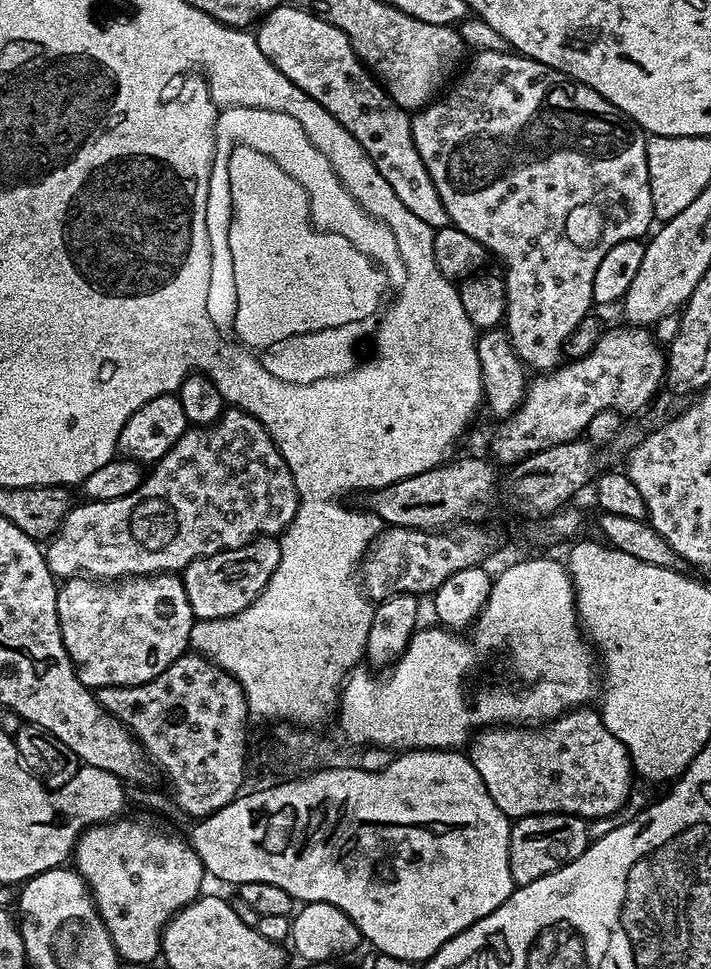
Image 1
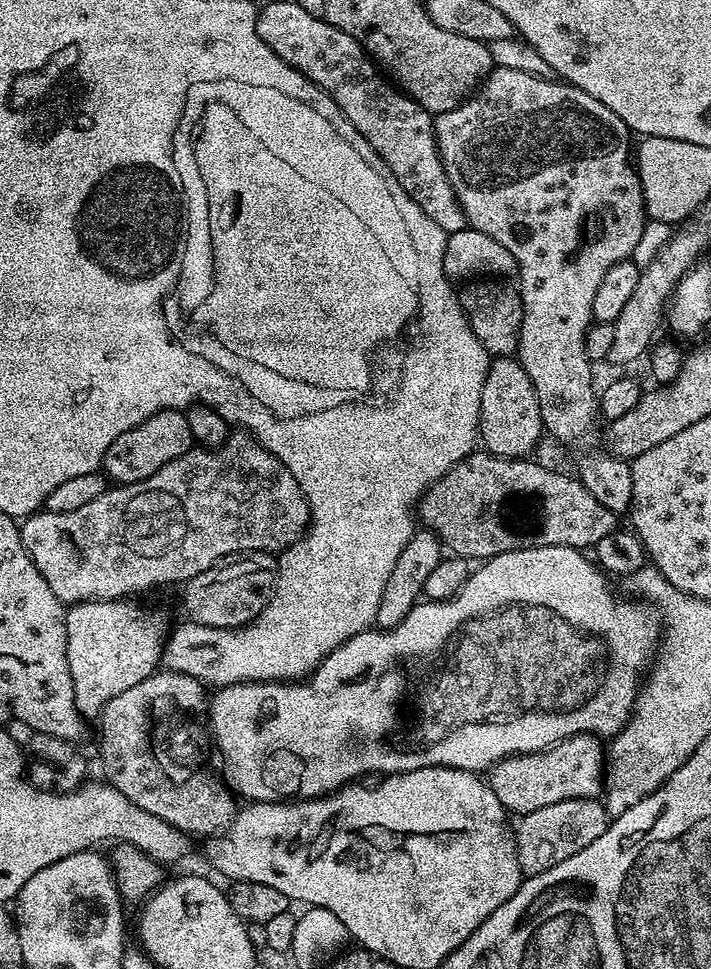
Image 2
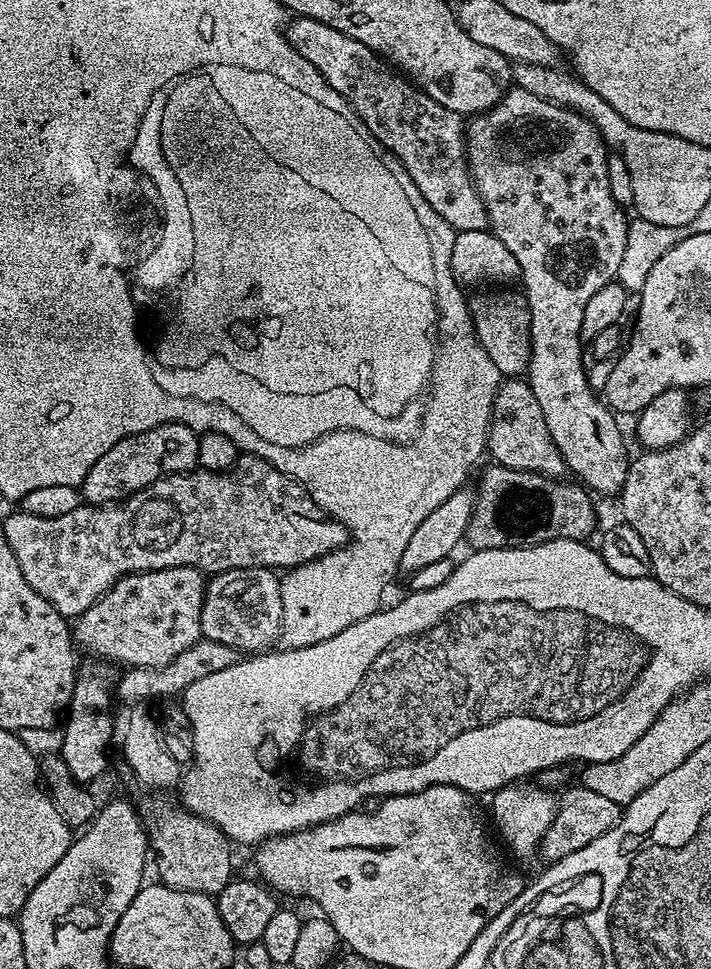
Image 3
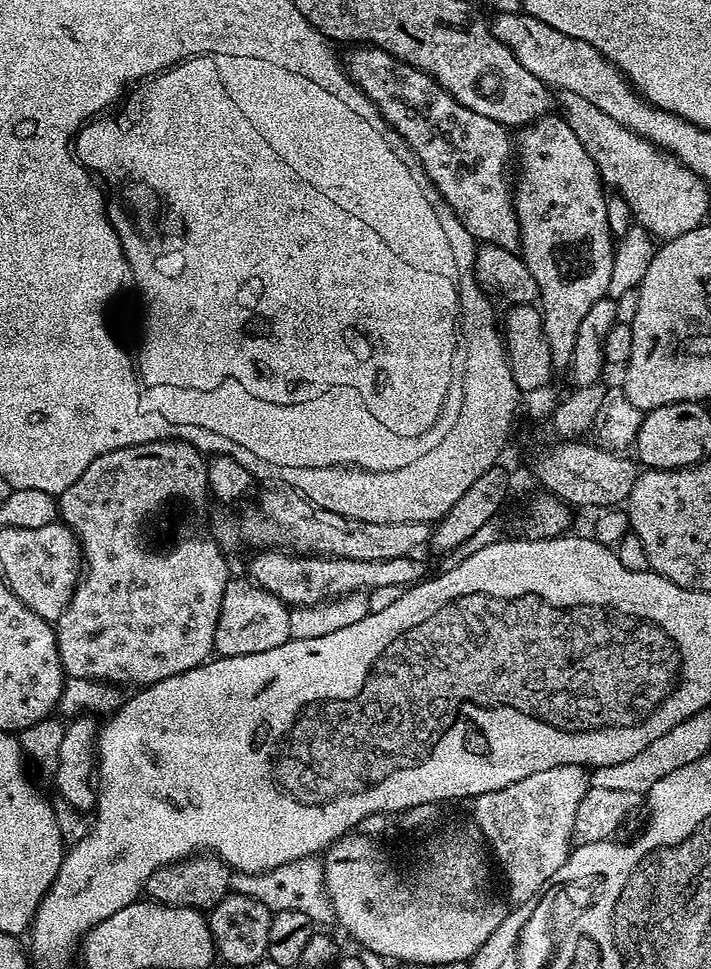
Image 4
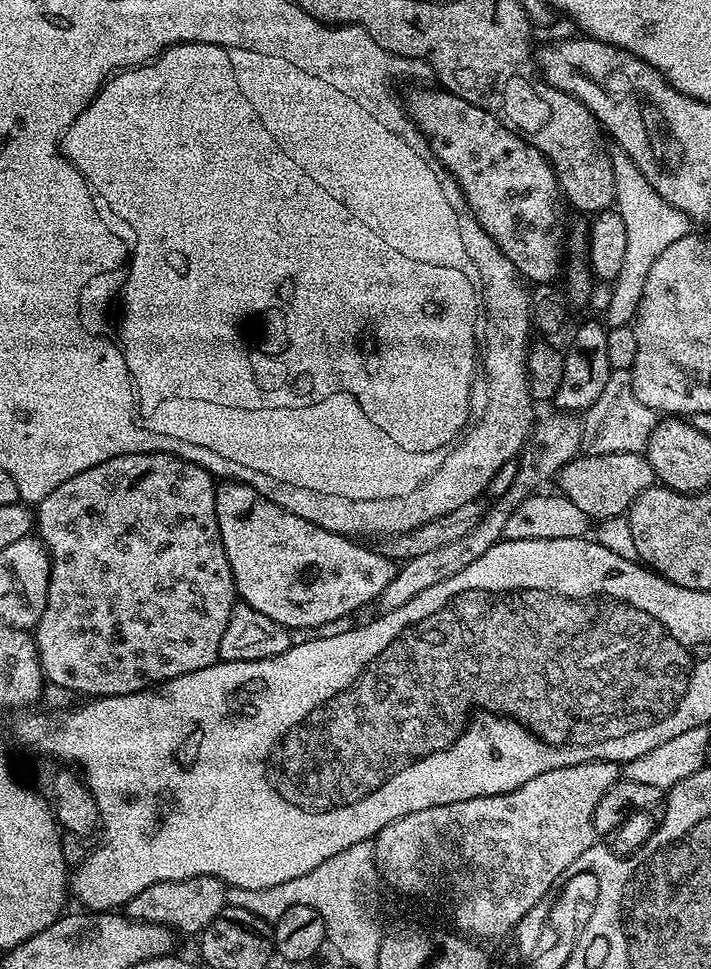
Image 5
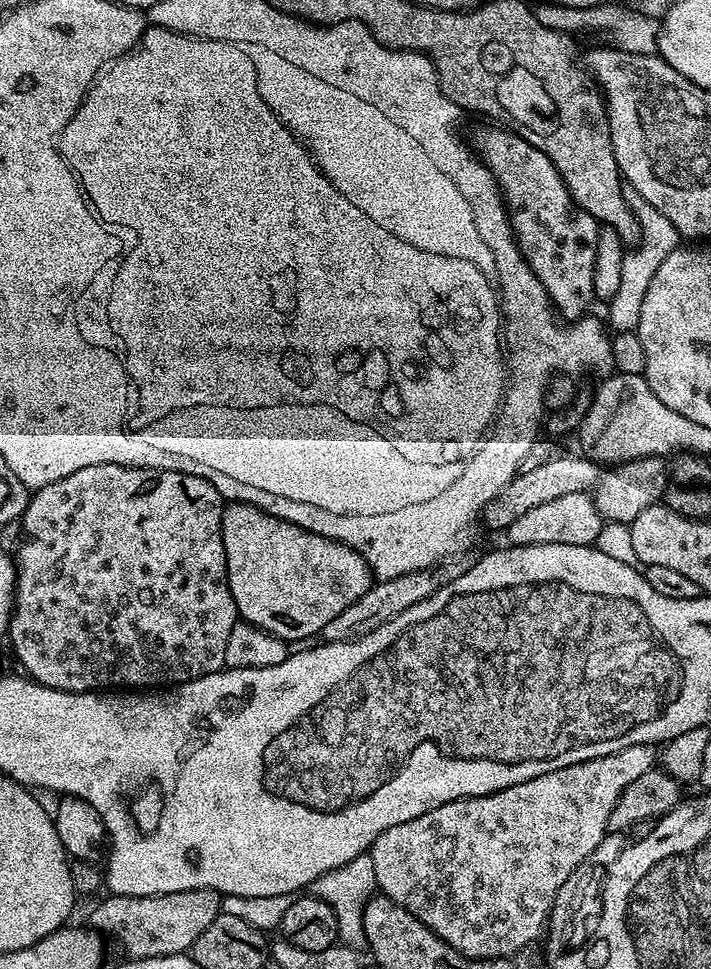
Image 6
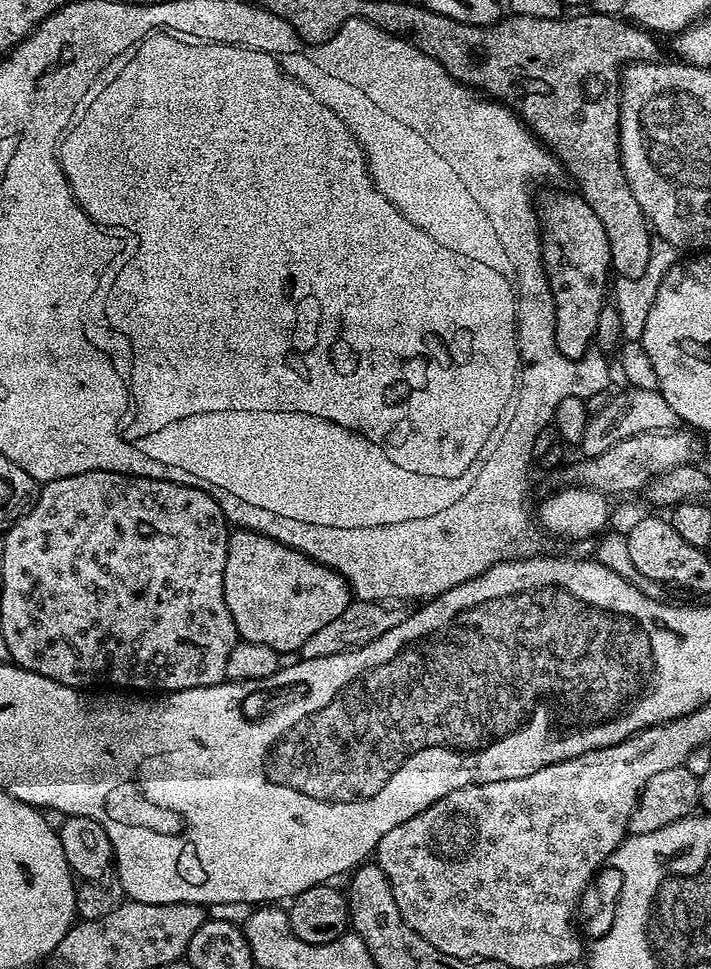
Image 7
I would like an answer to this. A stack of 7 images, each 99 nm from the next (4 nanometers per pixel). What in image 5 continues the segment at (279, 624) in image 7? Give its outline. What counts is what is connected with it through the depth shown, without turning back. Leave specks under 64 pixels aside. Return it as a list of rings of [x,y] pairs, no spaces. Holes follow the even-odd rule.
[[[231,478],[217,483],[214,510],[218,518],[218,534],[230,562],[236,583],[236,595],[258,614],[266,614],[274,622],[289,630],[295,628],[320,628],[332,624],[368,603],[379,601],[382,590],[390,586],[398,564],[389,556],[366,548],[365,543],[331,532],[263,496],[254,486]]]

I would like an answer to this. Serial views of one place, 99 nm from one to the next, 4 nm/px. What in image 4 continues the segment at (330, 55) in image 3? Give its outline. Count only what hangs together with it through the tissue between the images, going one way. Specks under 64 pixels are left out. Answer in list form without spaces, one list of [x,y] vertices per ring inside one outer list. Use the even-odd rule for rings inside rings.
[[[356,46],[353,48],[356,49],[349,54],[348,60],[346,56],[348,77],[360,87],[362,94],[366,94],[366,98],[370,98],[370,102],[374,102],[374,106],[382,114],[384,121],[403,138],[406,146],[410,146],[410,150],[418,158],[422,170],[428,175],[429,182],[438,190],[438,194],[442,194],[442,198],[448,203],[450,210],[454,210],[454,214],[460,219],[462,226],[481,245],[493,244],[494,246],[504,247],[508,251],[516,252],[520,247],[520,227],[518,226],[518,218],[516,217],[516,208],[512,204],[514,188],[510,183],[510,172],[508,176],[508,159],[511,161],[514,156],[514,140],[510,135],[509,129],[505,128],[503,124],[486,118],[486,114],[474,114],[474,110],[462,106],[462,102],[458,102],[446,89],[438,86],[438,82],[434,82],[434,78],[430,78],[425,72],[418,70],[414,66],[410,66],[406,62],[394,59],[389,52],[384,52],[380,48],[373,48],[371,46]]]

